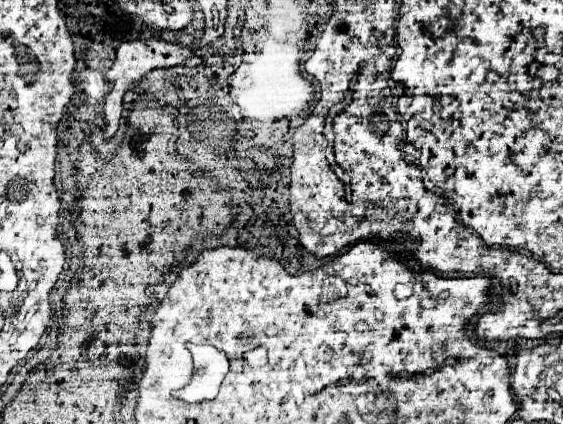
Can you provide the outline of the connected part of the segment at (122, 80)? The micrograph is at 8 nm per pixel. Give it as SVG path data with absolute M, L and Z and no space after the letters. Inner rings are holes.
M132 40L132 42L122 42L116 48L116 58L114 58L114 66L108 70L106 74L106 82L110 84L110 94L106 96L106 104L104 104L104 120L106 120L106 138L114 136L118 122L120 122L120 114L122 114L122 96L128 88L136 86L138 80L154 70L154 68L164 68L164 66L178 66L186 60L186 56L190 56L194 52L194 48L180 48L180 44L168 44L162 40Z

